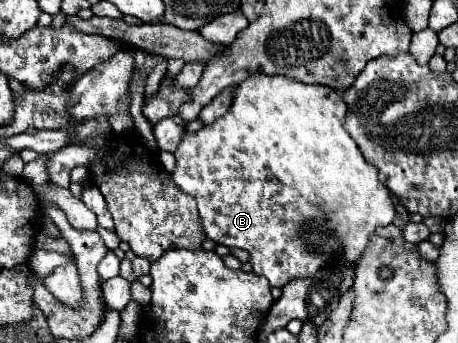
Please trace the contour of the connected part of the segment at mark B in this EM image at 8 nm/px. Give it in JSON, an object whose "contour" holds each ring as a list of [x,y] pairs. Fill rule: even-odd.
{"contour":[[[253,74],[237,86],[231,110],[225,116],[217,118],[209,126],[203,126],[199,132],[185,132],[181,144],[175,150],[177,166],[171,172],[171,180],[179,186],[181,192],[185,192],[185,194],[189,194],[197,200],[197,208],[199,208],[199,216],[201,216],[201,228],[203,228],[205,236],[209,240],[217,242],[217,244],[237,246],[237,248],[247,250],[249,256],[251,256],[249,258],[251,268],[253,268],[251,272],[265,276],[269,280],[269,284],[275,286],[275,288],[283,288],[287,282],[297,280],[297,278],[313,278],[319,270],[323,270],[331,260],[337,260],[337,258],[355,266],[361,260],[361,256],[363,256],[363,252],[365,252],[365,248],[371,240],[371,234],[375,234],[375,230],[379,226],[393,224],[393,220],[397,216],[389,188],[385,188],[377,180],[377,168],[367,164],[357,142],[343,128],[345,116],[347,116],[347,106],[343,102],[343,98],[329,86],[303,84],[303,82],[297,82],[297,80],[281,78],[281,76]]]}

